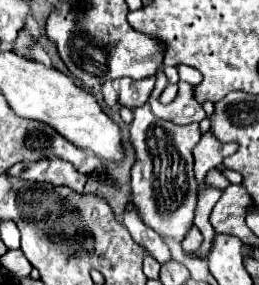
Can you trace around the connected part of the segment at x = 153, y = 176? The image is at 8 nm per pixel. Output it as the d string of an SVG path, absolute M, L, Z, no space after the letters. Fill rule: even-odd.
M138 106L130 124L132 146L136 148L138 162L132 168L132 192L134 206L140 210L140 218L146 226L156 230L160 236L172 236L182 240L192 226L194 206L198 196L198 184L194 178L192 148L200 140L198 124L178 126L160 120L152 114L150 106Z

